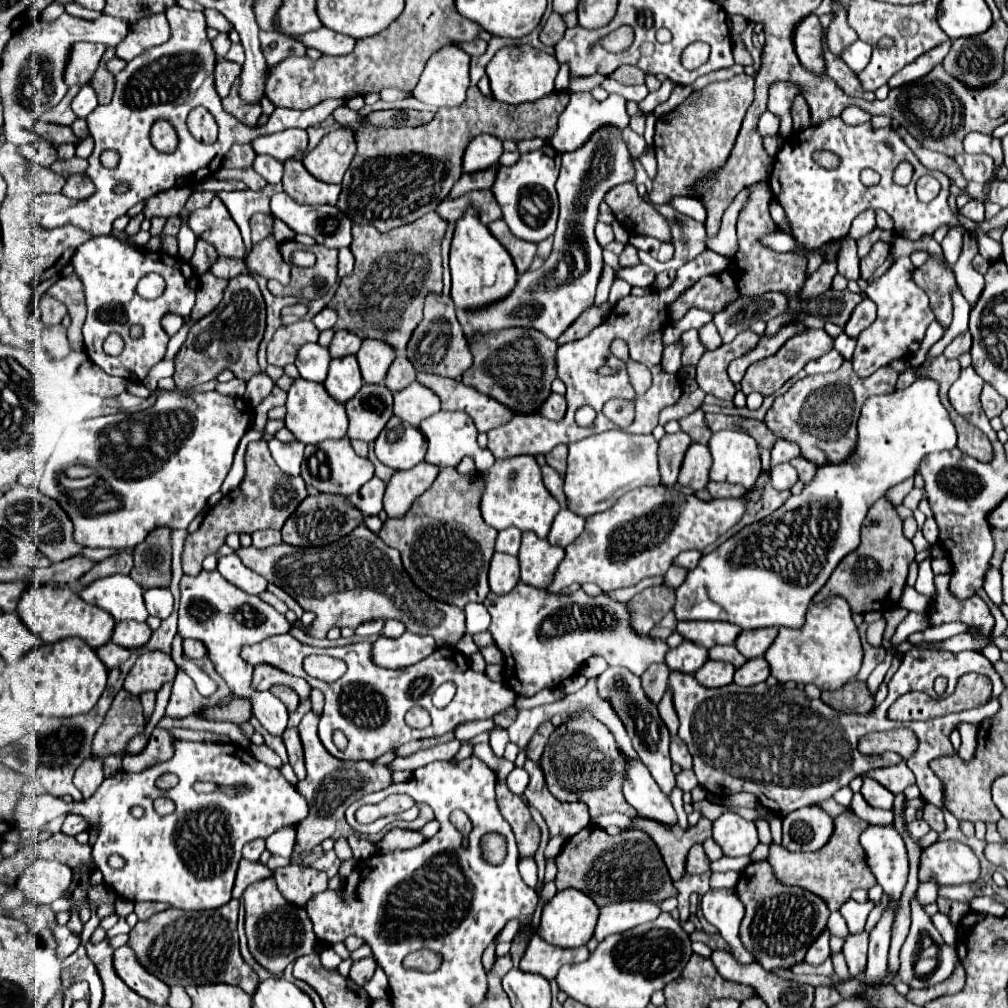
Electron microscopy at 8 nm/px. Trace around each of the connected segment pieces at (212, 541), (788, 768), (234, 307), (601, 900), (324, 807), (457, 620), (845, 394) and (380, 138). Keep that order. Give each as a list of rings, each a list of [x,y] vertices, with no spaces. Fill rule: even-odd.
[[[255,441],[247,447],[245,455],[247,473],[237,489],[227,493],[213,509],[207,511],[201,527],[187,535],[183,549],[183,573],[199,575],[201,563],[207,555],[219,555],[219,549],[229,533],[253,533],[259,529],[281,529],[287,517],[297,509],[297,505],[307,497],[305,481],[301,477],[285,475],[273,461],[267,441]]]
[[[913,647],[903,655],[903,661],[889,683],[887,699],[867,715],[853,715],[853,733],[849,735],[845,725],[841,723],[841,715],[837,713],[837,737],[835,737],[835,711],[825,705],[821,699],[809,699],[801,689],[781,689],[769,687],[767,683],[759,683],[755,687],[739,687],[731,683],[719,689],[707,689],[695,681],[693,675],[673,671],[669,675],[669,667],[665,663],[651,665],[641,675],[641,685],[649,701],[655,705],[661,701],[667,683],[673,691],[675,711],[679,715],[679,737],[687,743],[689,753],[693,755],[693,771],[699,779],[699,785],[709,793],[725,799],[733,793],[747,791],[753,793],[759,803],[771,809],[779,817],[787,817],[791,811],[797,811],[805,805],[817,805],[827,801],[841,787],[849,785],[851,779],[863,777],[871,769],[891,767],[903,761],[897,753],[883,755],[863,755],[857,749],[857,743],[863,735],[871,731],[889,731],[895,727],[909,727],[919,737],[919,749],[907,761],[909,769],[917,777],[917,787],[921,789],[921,797],[927,803],[943,807],[943,785],[929,769],[929,761],[935,757],[943,757],[947,753],[955,753],[949,743],[951,731],[957,729],[955,717],[981,717],[983,709],[971,709],[963,713],[951,713],[929,721],[891,721],[887,717],[887,709],[909,691],[929,691],[933,699],[937,693],[933,683],[939,675],[947,679],[947,688],[942,698],[951,695],[957,687],[957,681],[965,673],[981,673],[987,675],[993,683],[993,697],[989,701],[989,717],[999,711],[997,697],[1003,693],[1005,683],[995,671],[995,667],[977,651],[963,651],[959,655],[947,651],[919,649]]]
[[[241,273],[229,279],[223,291],[221,303],[207,317],[197,321],[183,347],[175,355],[175,375],[177,389],[193,389],[201,383],[215,379],[223,369],[231,369],[235,377],[249,381],[253,375],[261,373],[257,363],[257,347],[265,331],[265,299],[259,291],[257,281],[249,273]]]
[[[591,823],[581,833],[567,839],[561,853],[555,857],[555,865],[557,891],[575,887],[589,895],[597,907],[605,907],[615,901],[641,899],[641,895],[645,901],[653,903],[661,903],[667,897],[677,897],[677,889],[667,873],[657,845],[647,833],[639,829],[631,831],[631,835],[611,837],[601,827]]]
[[[309,711],[299,723],[299,733],[305,749],[307,777],[297,783],[297,789],[307,799],[309,815],[297,825],[297,841],[293,847],[297,855],[309,853],[315,845],[321,845],[325,839],[337,841],[351,837],[355,831],[345,821],[345,809],[363,795],[385,789],[391,783],[391,771],[385,765],[375,765],[369,761],[343,761],[333,757],[319,741],[317,723],[319,723],[319,715],[315,715],[313,711]]]
[[[365,525],[325,547],[291,547],[281,543],[255,549],[251,545],[239,547],[237,555],[249,569],[287,591],[305,611],[315,613],[313,623],[305,627],[305,633],[315,639],[323,639],[331,627],[357,629],[361,623],[377,619],[397,619],[411,633],[433,635],[437,647],[453,647],[465,633],[463,609],[423,593],[403,571],[399,551],[385,545]]]
[[[845,361],[839,371],[835,373],[825,373],[825,375],[807,375],[805,379],[797,381],[785,395],[777,397],[773,407],[765,415],[765,425],[773,431],[775,437],[787,439],[799,445],[801,455],[815,463],[817,467],[821,465],[839,465],[847,461],[857,447],[857,417],[861,411],[861,405],[865,399],[871,395],[887,395],[895,391],[897,383],[897,373],[885,365],[877,369],[871,377],[863,379],[857,377],[851,361]],[[813,427],[825,431],[825,439],[819,439],[817,435],[809,433]]]
[[[469,87],[467,91],[467,101],[461,107],[455,109],[439,109],[433,117],[431,123],[419,125],[419,127],[401,127],[401,129],[377,129],[371,125],[363,125],[357,131],[357,153],[343,177],[343,191],[339,195],[337,207],[355,223],[365,223],[365,225],[375,225],[379,231],[387,233],[391,229],[409,225],[423,217],[429,211],[435,211],[439,203],[449,195],[451,187],[459,181],[463,175],[461,169],[461,159],[465,153],[465,147],[469,145],[471,139],[477,135],[489,133],[495,135],[497,139],[505,141],[521,141],[521,139],[549,139],[557,131],[557,119],[567,107],[569,101],[569,91],[555,91],[539,101],[533,103],[523,103],[523,105],[507,105],[501,103],[493,97],[487,97],[479,91],[479,87]]]

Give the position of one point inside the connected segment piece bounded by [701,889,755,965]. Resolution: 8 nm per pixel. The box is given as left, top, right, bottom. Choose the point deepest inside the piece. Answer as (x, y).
(722, 908)

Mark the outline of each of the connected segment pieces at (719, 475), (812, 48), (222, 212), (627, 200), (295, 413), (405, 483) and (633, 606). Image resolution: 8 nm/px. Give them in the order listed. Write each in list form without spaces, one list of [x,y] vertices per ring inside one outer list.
[[[719,431],[709,441],[713,455],[711,481],[739,483],[751,489],[761,473],[757,441],[743,431]]]
[[[805,17],[795,29],[795,51],[801,65],[813,75],[825,75],[823,25],[819,17]]]
[[[215,197],[207,207],[191,213],[187,225],[199,239],[211,243],[219,255],[243,259],[245,245],[239,227],[231,221],[231,215],[219,197]]]
[[[633,183],[617,185],[611,189],[605,197],[605,203],[629,235],[647,235],[665,243],[671,241],[669,221],[657,213],[649,201],[639,197]]]
[[[307,379],[293,381],[289,393],[287,393],[287,417],[285,425],[293,431],[297,441],[303,443],[321,443],[325,439],[343,439],[347,435],[349,419],[345,413],[345,405],[337,403],[323,387],[323,383],[313,383]]]
[[[419,463],[409,471],[395,471],[391,481],[387,483],[385,491],[385,513],[389,517],[403,517],[413,501],[425,493],[425,489],[431,487],[431,483],[437,479],[439,467],[431,463]]]
[[[665,585],[641,591],[627,603],[627,611],[631,613],[631,629],[641,637],[647,637],[649,631],[663,619],[663,615],[673,609],[673,601],[675,593]]]

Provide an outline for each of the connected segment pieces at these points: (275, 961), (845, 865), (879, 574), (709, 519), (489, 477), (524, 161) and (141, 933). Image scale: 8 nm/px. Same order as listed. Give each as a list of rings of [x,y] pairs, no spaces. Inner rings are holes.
[[[271,877],[255,881],[251,887],[247,887],[243,893],[243,903],[249,951],[255,957],[255,961],[261,963],[269,973],[281,975],[291,961],[299,959],[301,955],[313,953],[317,937],[313,933],[313,925],[311,919],[307,917],[307,911],[295,909],[295,905],[291,905],[289,901],[283,901]]]
[[[845,811],[843,815],[835,817],[835,833],[831,841],[823,845],[823,849],[813,853],[791,853],[785,847],[771,843],[769,863],[775,869],[775,877],[785,885],[799,885],[809,889],[811,893],[823,897],[827,901],[829,911],[837,911],[851,895],[853,889],[871,889],[877,881],[875,875],[867,871],[863,865],[863,849],[859,843],[859,835],[869,827],[867,821],[859,819],[853,811]]]
[[[879,499],[867,513],[861,527],[861,545],[851,551],[829,577],[827,585],[815,595],[815,603],[829,597],[843,597],[853,613],[887,611],[899,603],[907,579],[907,567],[915,559],[913,543],[901,531],[901,519],[887,499]]]
[[[665,485],[633,489],[631,493],[625,493],[611,509],[585,519],[585,531],[579,535],[579,541],[573,541],[571,545],[567,545],[565,559],[557,567],[553,581],[545,591],[561,593],[561,589],[573,583],[579,583],[579,585],[595,583],[603,591],[613,591],[619,587],[637,585],[645,577],[663,575],[671,567],[673,557],[689,549],[705,551],[705,547],[715,543],[723,533],[727,533],[733,525],[737,525],[745,513],[745,503],[747,503],[745,497],[701,501],[695,495],[683,495],[681,491]]]
[[[517,455],[509,459],[497,459],[491,469],[481,473],[485,489],[481,495],[481,515],[483,521],[497,531],[507,527],[517,527],[521,531],[533,531],[541,539],[547,537],[555,515],[559,513],[559,503],[547,493],[541,477],[541,467],[531,455]]]
[[[543,145],[537,151],[521,155],[519,161],[511,167],[497,165],[497,175],[491,191],[497,203],[501,205],[505,223],[523,241],[539,243],[555,233],[555,223],[559,215],[555,181],[559,175],[559,167],[561,167],[561,153],[551,145]]]
[[[231,899],[227,905],[211,911],[167,909],[155,913],[145,921],[139,921],[131,929],[127,945],[135,951],[137,961],[151,975],[165,981],[171,987],[231,983],[231,985],[239,985],[243,991],[253,995],[259,985],[259,977],[243,961],[239,953],[237,913],[239,913],[237,899]]]

